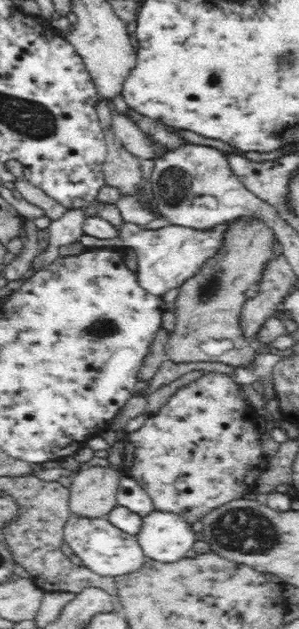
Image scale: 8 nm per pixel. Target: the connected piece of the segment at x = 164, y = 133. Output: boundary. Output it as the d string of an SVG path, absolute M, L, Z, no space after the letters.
M127 106L127 113L123 116L143 133L147 142L153 146L153 152L157 152L157 155L179 151L185 146L193 145L185 138L184 131L177 130L177 128L169 126L169 123L165 123L160 119L143 115L135 107Z

